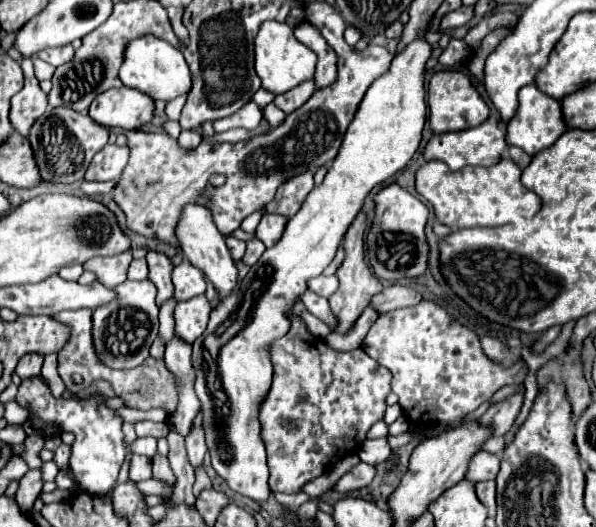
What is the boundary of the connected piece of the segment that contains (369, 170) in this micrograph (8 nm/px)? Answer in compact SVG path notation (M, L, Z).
M427 23L427 29L425 29L423 33L417 35L415 41L411 41L405 49L401 49L399 53L395 53L389 71L383 73L383 75L369 87L369 91L365 93L365 97L363 97L363 101L361 101L361 105L359 105L359 109L357 109L357 113L355 113L355 119L351 121L351 125L349 125L349 129L347 129L347 133L345 133L343 145L341 145L341 149L339 149L335 161L331 163L331 167L329 167L329 171L327 171L323 183L317 185L317 187L313 187L313 191L305 197L301 209L287 221L287 227L285 227L285 233L283 233L281 241L279 241L275 247L267 249L267 251L261 255L261 259L249 269L249 273L247 273L245 279L241 281L239 289L237 289L235 293L231 293L229 297L225 297L217 307L211 309L211 317L209 317L209 325L207 325L205 333L193 343L191 363L193 363L193 369L195 369L195 393L197 393L199 401L201 401L201 411L203 411L203 423L201 423L201 427L203 427L203 431L205 431L205 439L207 439L207 447L209 447L209 455L211 455L211 465L213 465L213 469L217 471L217 475L223 477L223 479L227 481L227 485L229 485L233 491L237 491L237 493L241 493L241 495L245 495L245 497L249 497L249 499L265 501L265 499L269 497L269 493L271 493L271 491L269 491L269 483L267 483L267 479L269 479L267 451L265 451L265 445L263 445L263 439L261 439L261 423L259 423L259 409L261 409L263 401L267 399L267 393L269 393L269 389L271 389L271 377L273 377L271 345L273 345L273 341L277 341L279 337L283 337L283 335L289 331L289 327L291 327L291 319L289 319L289 315L291 315L291 311L293 311L293 305L295 305L295 303L299 301L299 297L307 291L307 281L309 281L311 277L321 275L323 269L325 269L325 267L331 263L331 259L335 257L335 251L337 251L337 247L341 245L341 241L343 241L347 229L351 227L353 219L355 219L357 213L361 211L367 193L369 193L375 185L387 181L387 179L393 177L397 171L401 171L401 169L409 163L409 159L413 157L413 153L419 149L421 131L423 131L423 125L425 125L425 113L427 113L427 105L425 105L425 63L427 63L429 57L431 57L431 45L429 45L427 39L425 39L425 33L427 33L427 31L429 31L429 23Z

